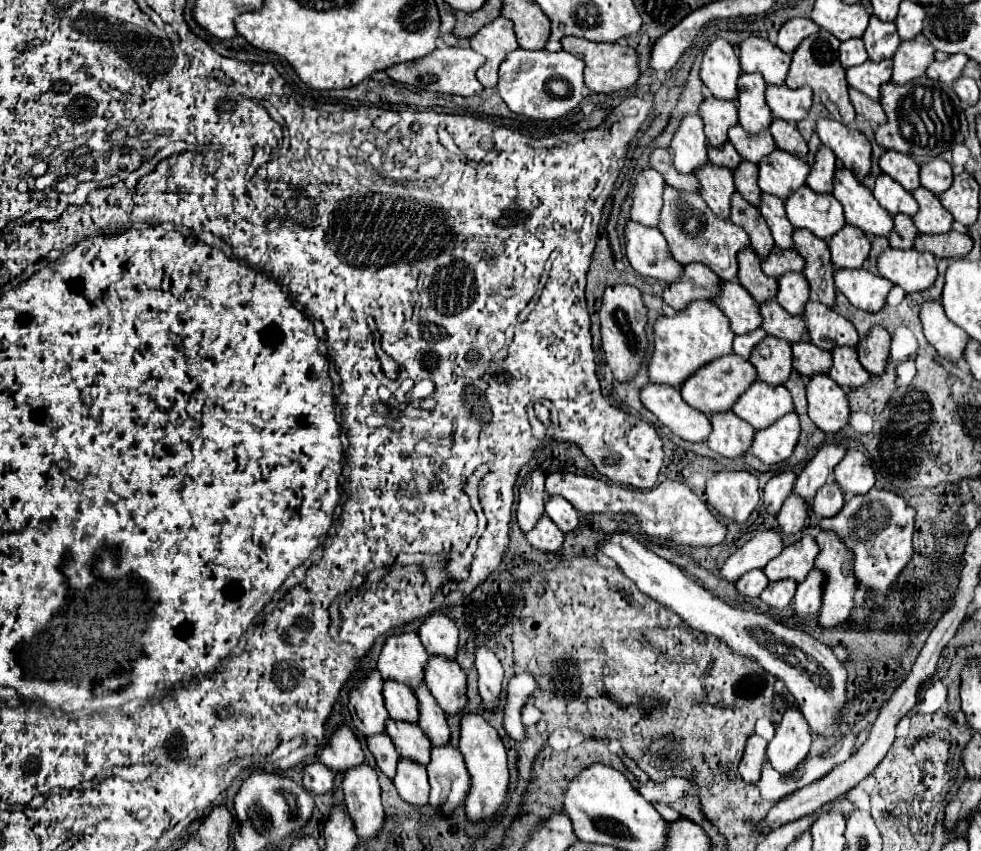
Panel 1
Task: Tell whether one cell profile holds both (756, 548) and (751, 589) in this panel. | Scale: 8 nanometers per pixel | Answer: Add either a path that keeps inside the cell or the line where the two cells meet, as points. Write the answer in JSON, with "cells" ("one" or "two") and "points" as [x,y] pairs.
{"cells":"two","points":[[735,584],[745,573],[753,571],[753,569],[763,570]]}

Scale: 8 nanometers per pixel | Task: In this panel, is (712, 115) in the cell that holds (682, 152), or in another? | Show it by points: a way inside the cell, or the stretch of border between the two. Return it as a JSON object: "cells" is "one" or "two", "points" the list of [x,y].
{"cells":"two","points":[[698,114],[702,117],[702,124],[704,126],[708,145]]}

